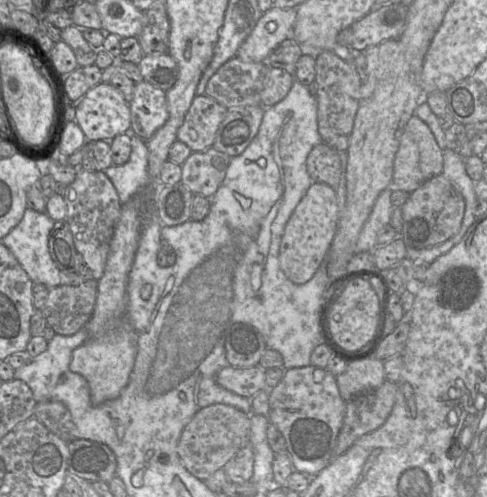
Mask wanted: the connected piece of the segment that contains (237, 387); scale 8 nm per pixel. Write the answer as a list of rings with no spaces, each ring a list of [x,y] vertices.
[[[259,365],[247,368],[226,366],[218,371],[215,380],[221,387],[248,399],[268,389],[264,369]]]

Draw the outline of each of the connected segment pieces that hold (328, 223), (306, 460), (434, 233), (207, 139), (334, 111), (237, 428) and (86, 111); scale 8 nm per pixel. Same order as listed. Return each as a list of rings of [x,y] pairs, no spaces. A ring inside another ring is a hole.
[[[313,183],[290,216],[280,243],[279,265],[291,282],[302,285],[314,276],[327,257],[339,219],[336,190],[324,183]]]
[[[324,368],[286,369],[282,380],[269,389],[269,422],[283,435],[295,471],[313,477],[333,462],[345,409],[336,377]]]
[[[443,174],[437,175],[410,193],[408,200],[401,206],[402,226],[400,237],[406,248],[426,249],[441,244],[457,234],[465,213],[465,199],[460,190]]]
[[[206,94],[196,95],[178,130],[177,140],[187,144],[193,152],[210,148],[228,111],[214,98]]]
[[[332,51],[315,58],[315,85],[318,103],[318,131],[322,142],[338,152],[346,152],[359,107],[362,82],[353,62],[341,59]]]
[[[212,404],[200,409],[183,428],[177,453],[187,471],[204,481],[224,468],[240,449],[249,445],[249,440],[250,414],[226,404]]]
[[[97,84],[73,104],[74,120],[87,141],[111,141],[120,134],[130,133],[129,102],[111,84]]]

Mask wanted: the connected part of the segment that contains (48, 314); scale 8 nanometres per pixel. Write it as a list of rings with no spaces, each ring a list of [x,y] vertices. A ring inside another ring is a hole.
[[[93,278],[80,285],[50,288],[43,308],[38,310],[56,334],[73,335],[90,319],[97,290],[98,280]]]

